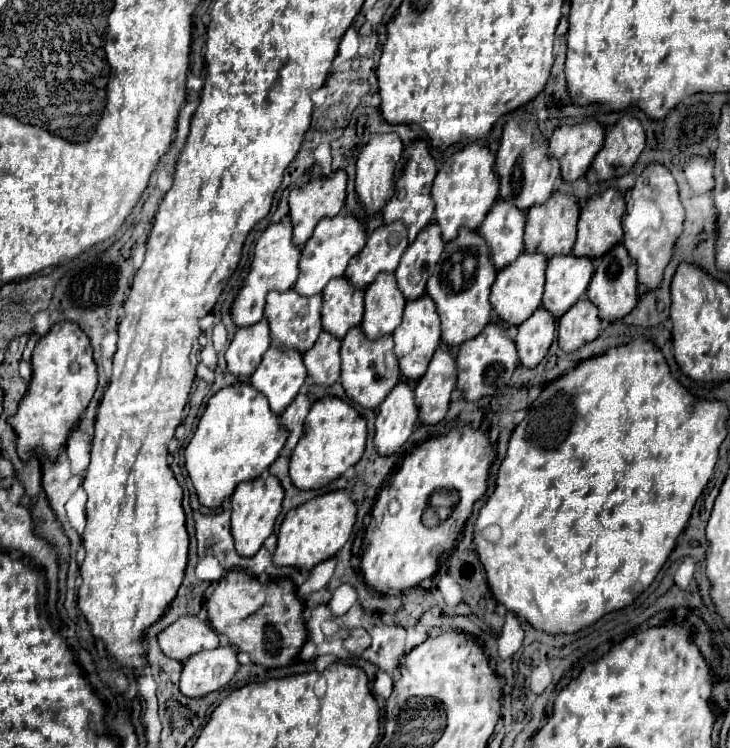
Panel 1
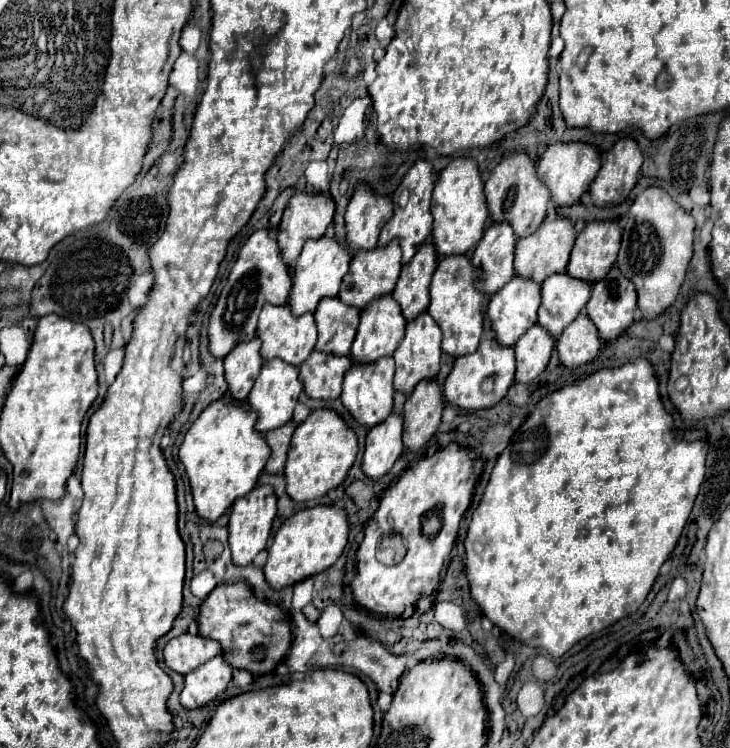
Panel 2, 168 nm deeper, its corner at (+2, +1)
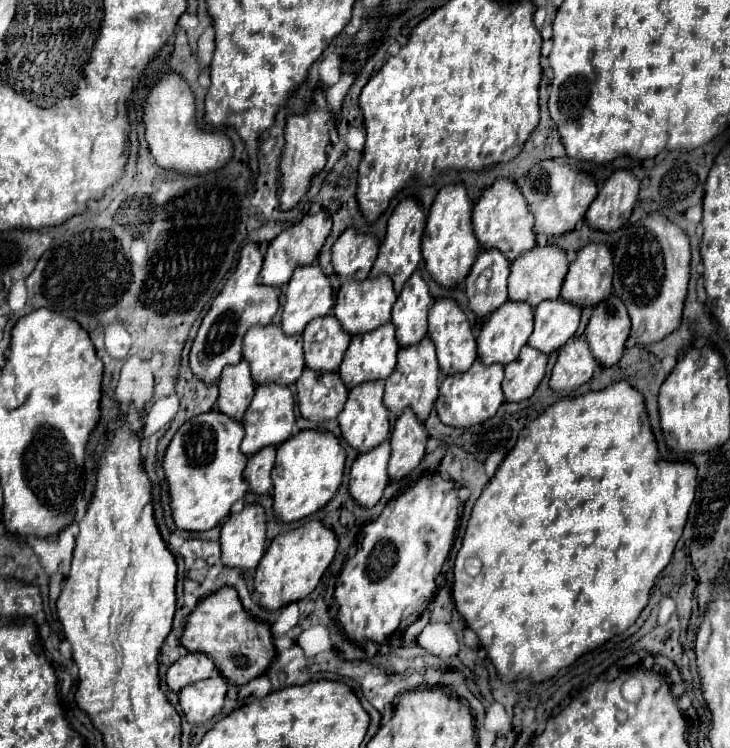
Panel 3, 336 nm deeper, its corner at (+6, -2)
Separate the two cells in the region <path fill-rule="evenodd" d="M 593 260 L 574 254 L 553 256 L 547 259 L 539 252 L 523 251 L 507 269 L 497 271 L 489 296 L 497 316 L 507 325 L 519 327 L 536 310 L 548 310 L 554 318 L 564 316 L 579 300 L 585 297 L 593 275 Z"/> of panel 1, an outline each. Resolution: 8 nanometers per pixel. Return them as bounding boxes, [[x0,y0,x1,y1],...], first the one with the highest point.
[[489,251,547,327],[541,253,593,319]]

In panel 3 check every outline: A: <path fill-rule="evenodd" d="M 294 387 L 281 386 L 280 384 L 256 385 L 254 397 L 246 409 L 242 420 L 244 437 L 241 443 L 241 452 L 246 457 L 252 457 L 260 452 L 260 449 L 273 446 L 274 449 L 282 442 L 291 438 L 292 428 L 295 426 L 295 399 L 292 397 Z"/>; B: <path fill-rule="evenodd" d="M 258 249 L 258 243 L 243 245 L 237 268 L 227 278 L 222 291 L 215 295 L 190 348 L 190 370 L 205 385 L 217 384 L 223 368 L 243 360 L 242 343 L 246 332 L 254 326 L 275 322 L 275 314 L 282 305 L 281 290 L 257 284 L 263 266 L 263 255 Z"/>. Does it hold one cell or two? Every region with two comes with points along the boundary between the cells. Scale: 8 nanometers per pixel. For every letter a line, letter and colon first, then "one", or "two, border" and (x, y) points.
A: one
B: one

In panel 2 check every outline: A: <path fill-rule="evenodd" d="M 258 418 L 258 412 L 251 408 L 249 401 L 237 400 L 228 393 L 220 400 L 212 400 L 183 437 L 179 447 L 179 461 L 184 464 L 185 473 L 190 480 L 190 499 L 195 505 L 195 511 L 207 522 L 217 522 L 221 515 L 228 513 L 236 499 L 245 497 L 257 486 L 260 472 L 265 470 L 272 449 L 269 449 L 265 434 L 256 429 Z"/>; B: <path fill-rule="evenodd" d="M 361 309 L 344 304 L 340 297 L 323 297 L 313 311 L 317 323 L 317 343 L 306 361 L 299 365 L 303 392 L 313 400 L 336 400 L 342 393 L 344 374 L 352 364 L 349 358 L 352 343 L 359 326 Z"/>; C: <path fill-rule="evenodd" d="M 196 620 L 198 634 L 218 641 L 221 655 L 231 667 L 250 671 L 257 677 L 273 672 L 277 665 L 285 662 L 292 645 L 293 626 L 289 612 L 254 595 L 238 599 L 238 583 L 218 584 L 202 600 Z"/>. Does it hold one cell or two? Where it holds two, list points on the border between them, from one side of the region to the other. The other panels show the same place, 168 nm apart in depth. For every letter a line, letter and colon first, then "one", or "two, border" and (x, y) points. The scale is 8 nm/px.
A: one
B: two, border (315, 348), (317, 347), (323, 352), (346, 354), (348, 356)
C: one

